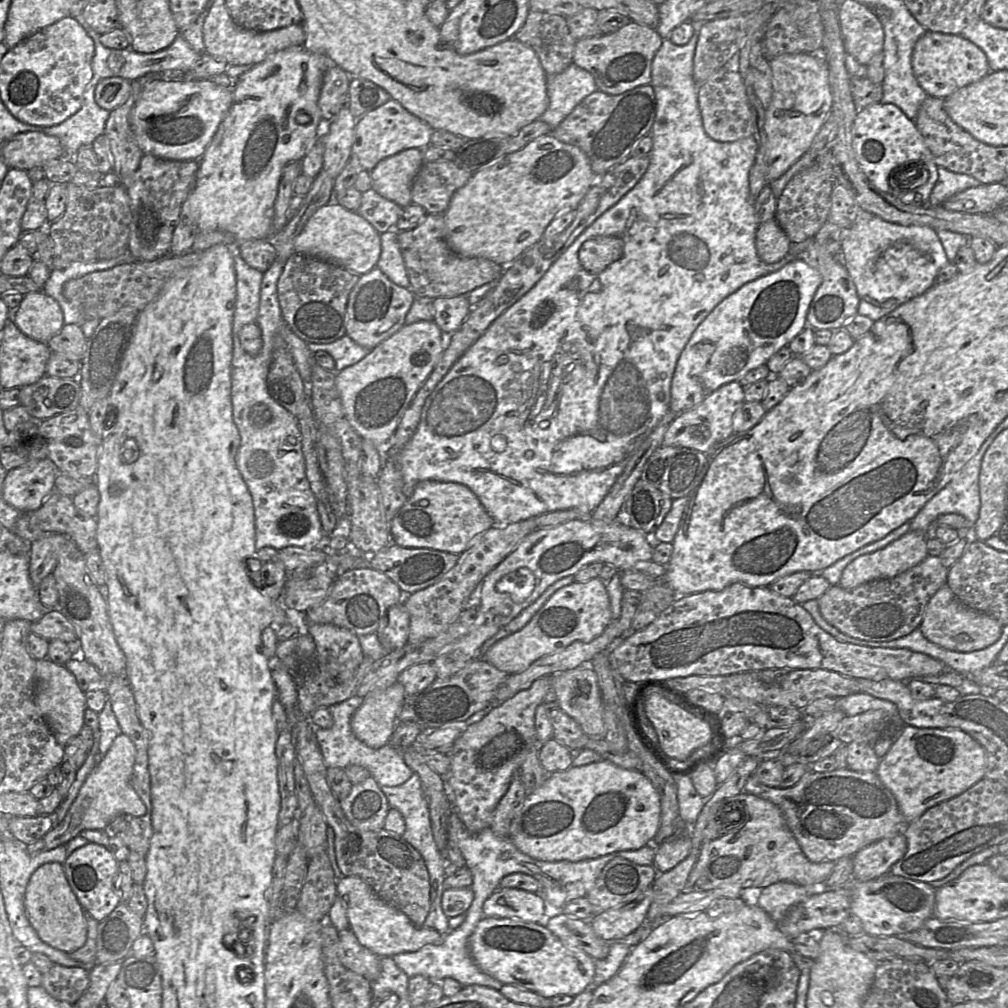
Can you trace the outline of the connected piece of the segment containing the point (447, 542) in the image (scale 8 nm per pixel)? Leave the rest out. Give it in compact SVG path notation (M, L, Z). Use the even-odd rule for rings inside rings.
M424 480L416 484L406 502L390 520L390 534L393 543L408 548L431 548L454 554L461 554L482 532L493 527L495 522L479 498L467 486L455 482Z

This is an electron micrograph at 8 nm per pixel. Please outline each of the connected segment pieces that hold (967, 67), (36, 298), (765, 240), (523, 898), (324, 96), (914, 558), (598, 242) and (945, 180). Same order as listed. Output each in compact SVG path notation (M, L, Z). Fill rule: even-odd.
M927 31L915 43L912 69L922 89L932 97L945 99L958 89L979 81L990 72L986 54L973 42L955 34Z
M42 290L24 295L20 305L12 312L12 320L25 335L42 343L47 343L64 326L64 315L60 305Z
M776 219L763 222L756 231L756 251L767 263L776 263L790 254L792 242Z
M498 888L483 903L484 917L511 918L539 923L544 915L544 899L538 893L517 888Z
M336 65L330 66L324 73L318 99L323 119L331 121L343 106L348 105L350 75Z
M910 530L884 548L857 557L843 570L839 586L844 589L853 589L870 581L895 577L918 565L928 556L927 538L929 535L931 534Z
M599 236L583 243L578 257L581 266L592 274L599 274L618 260L624 250L618 237Z
M938 166L937 172L938 181L930 195L930 204L934 207L941 206L961 191L981 185L979 180L970 175L956 173L941 166Z

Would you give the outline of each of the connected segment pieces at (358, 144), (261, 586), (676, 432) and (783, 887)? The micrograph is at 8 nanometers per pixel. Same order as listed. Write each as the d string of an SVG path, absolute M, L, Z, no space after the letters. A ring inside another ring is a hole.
M390 99L361 118L357 118L350 159L356 158L362 170L370 172L385 158L411 148L427 148L430 146L434 131L427 123L408 112L399 102Z
M270 546L256 550L254 555L247 559L247 571L255 586L264 595L273 600L278 600L281 597L281 593L284 591L288 581L289 573L279 557L279 550Z
M740 381L725 384L708 395L696 407L678 414L669 425L662 446L684 447L709 453L714 447L736 433L738 410L745 402L744 387Z
M782 881L758 891L753 901L775 922L779 922L784 918L789 908L806 901L813 894L813 890Z

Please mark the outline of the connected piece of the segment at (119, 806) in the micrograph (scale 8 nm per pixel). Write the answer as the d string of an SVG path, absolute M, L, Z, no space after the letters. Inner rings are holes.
M124 733L117 736L104 759L91 771L75 801L70 806L63 821L54 826L43 837L45 849L52 850L66 845L83 830L103 830L115 818L121 815L143 816L146 807L131 785L131 776L136 760L136 748Z

